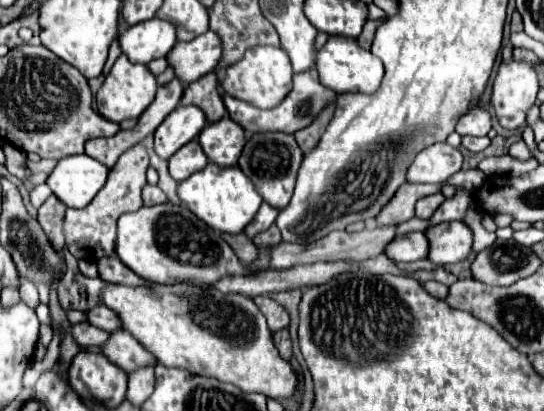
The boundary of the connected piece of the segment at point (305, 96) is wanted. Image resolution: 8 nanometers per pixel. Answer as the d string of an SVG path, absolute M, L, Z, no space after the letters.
M312 67L310 71L302 71L298 75L294 75L294 89L286 95L286 99L274 107L272 111L264 111L264 109L256 109L244 101L238 101L230 95L222 95L224 99L224 105L228 109L228 115L232 121L236 121L244 131L250 131L250 133L266 133L266 131L284 131L284 133L296 133L298 129L304 129L308 127L318 115L320 111L336 101L336 93L328 87L324 87L320 81L318 81L318 71Z

